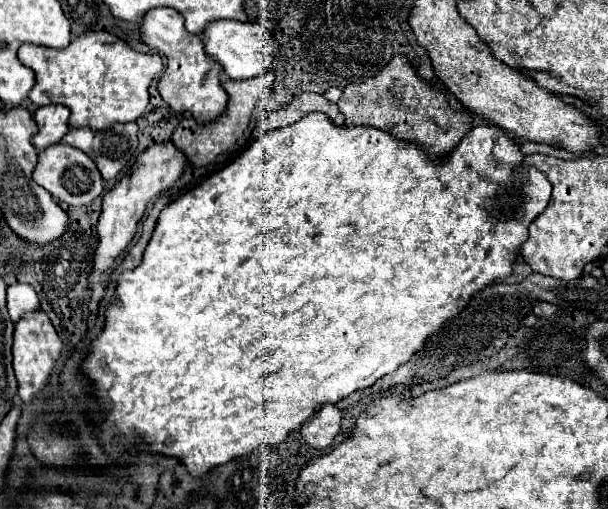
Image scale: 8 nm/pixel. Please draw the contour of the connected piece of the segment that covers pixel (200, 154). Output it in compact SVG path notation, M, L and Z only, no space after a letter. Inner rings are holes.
M268 70L260 76L254 76L252 80L224 80L224 90L228 92L228 104L226 110L212 122L200 124L196 122L190 114L180 122L180 126L174 130L172 134L172 142L186 154L188 162L192 166L206 166L210 162L214 162L214 158L222 152L226 152L246 130L252 112L256 108L256 104L262 98L270 98L272 94L272 82L274 82L274 70Z

